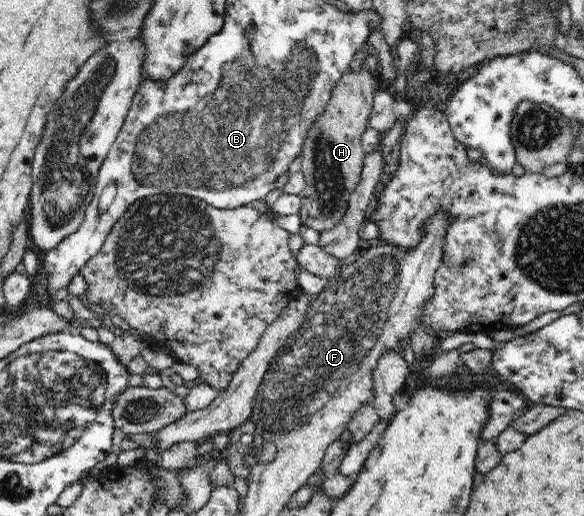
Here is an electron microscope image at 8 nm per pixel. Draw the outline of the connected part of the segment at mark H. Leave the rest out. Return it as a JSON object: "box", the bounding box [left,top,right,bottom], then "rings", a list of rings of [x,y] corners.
{"box":[298,69,377,234],"rings":[[[361,69],[345,73],[335,85],[334,92],[326,106],[326,111],[314,122],[307,135],[302,152],[301,170],[306,180],[306,188],[298,196],[301,198],[301,208],[298,213],[302,225],[313,228],[319,234],[334,229],[343,222],[353,190],[363,182],[364,160],[367,156],[362,145],[362,134],[369,127],[370,114],[374,96],[377,91],[373,81],[373,73]]]}

